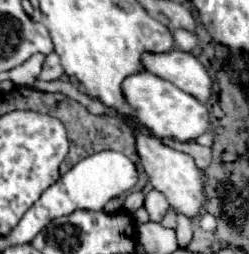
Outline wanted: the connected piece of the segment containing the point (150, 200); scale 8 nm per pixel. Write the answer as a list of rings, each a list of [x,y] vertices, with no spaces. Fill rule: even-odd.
[[[151,190],[151,192],[145,196],[145,210],[147,210],[151,222],[161,222],[163,216],[165,216],[165,212],[169,210],[169,204],[167,204],[165,196],[161,196],[161,192]]]

